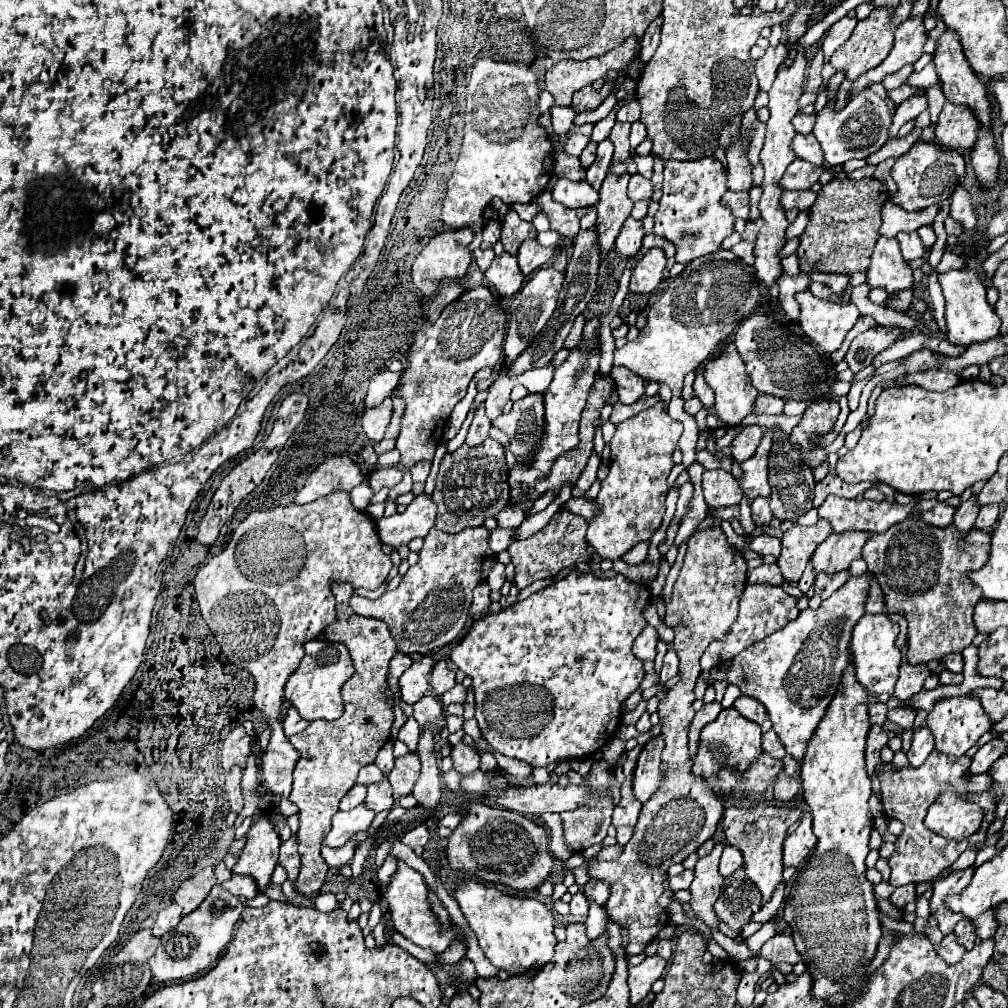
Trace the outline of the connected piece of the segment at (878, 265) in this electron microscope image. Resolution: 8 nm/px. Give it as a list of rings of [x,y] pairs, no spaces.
[[[878,234],[866,278],[868,278],[866,282],[872,288],[886,288],[888,294],[896,292],[896,290],[914,288],[912,268],[902,258],[896,238],[884,238]]]

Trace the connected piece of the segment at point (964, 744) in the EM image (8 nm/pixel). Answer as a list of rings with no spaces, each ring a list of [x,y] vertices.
[[[960,696],[960,698],[940,700],[934,706],[934,710],[928,714],[926,724],[934,736],[934,746],[938,752],[946,752],[952,756],[964,756],[964,752],[968,748],[972,748],[984,732],[990,730],[992,720],[986,716],[986,712],[976,696]]]

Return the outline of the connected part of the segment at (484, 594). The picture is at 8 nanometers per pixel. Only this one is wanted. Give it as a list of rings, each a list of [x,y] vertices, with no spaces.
[[[480,582],[476,588],[474,588],[474,600],[472,600],[472,606],[470,606],[470,614],[472,616],[482,616],[488,612],[490,608],[490,588],[486,582]]]

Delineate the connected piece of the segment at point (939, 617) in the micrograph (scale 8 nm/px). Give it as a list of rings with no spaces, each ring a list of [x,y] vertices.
[[[904,520],[900,522],[900,536],[886,536],[886,542],[878,538],[870,536],[862,548],[862,558],[882,586],[886,610],[902,614],[908,622],[906,660],[910,664],[926,664],[970,646],[978,634],[972,614],[982,591],[972,586],[968,572],[986,564],[990,534],[972,528],[960,536],[954,526],[944,530],[922,520]]]

